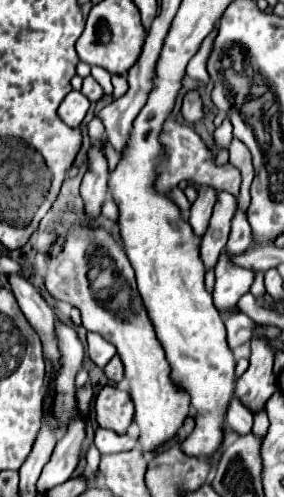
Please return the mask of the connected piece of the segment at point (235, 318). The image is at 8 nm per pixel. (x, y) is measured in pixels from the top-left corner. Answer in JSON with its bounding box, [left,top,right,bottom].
[224,313,254,359]

